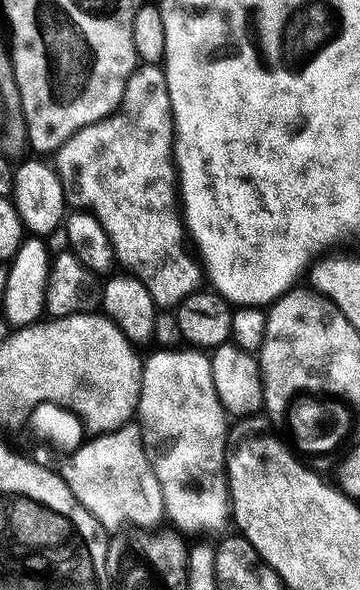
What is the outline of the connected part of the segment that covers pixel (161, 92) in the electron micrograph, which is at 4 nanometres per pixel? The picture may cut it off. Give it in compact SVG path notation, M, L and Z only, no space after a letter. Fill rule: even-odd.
M140 63L132 72L130 81L126 81L126 93L120 106L102 121L80 129L60 147L54 153L54 166L62 181L65 204L72 209L87 211L102 229L106 229L106 237L110 237L114 245L117 264L146 285L157 308L174 309L186 297L201 290L202 264L190 250L180 205L170 89L166 85L163 66Z

